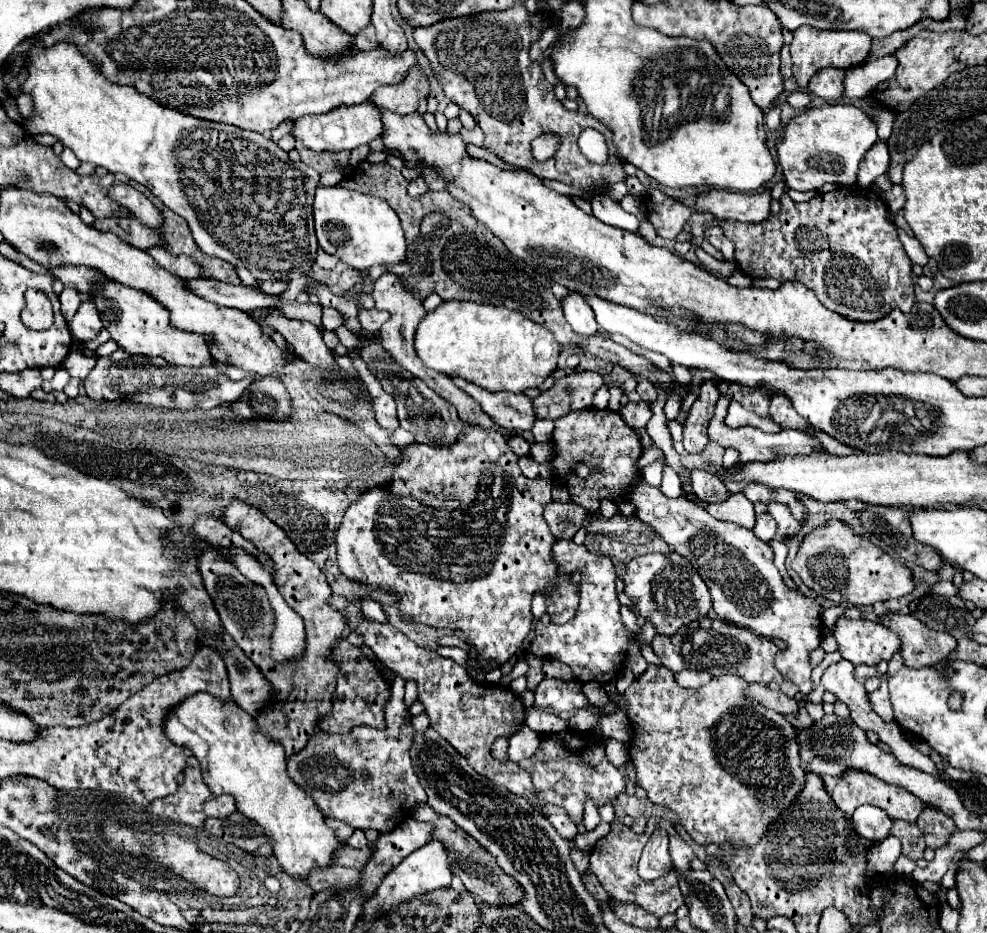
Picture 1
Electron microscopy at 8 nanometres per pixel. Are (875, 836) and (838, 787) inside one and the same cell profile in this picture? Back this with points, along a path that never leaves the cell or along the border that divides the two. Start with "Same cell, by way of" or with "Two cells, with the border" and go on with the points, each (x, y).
Two cells, with the border (850, 819), (860, 806), (872, 805), (885, 810), (893, 821)

